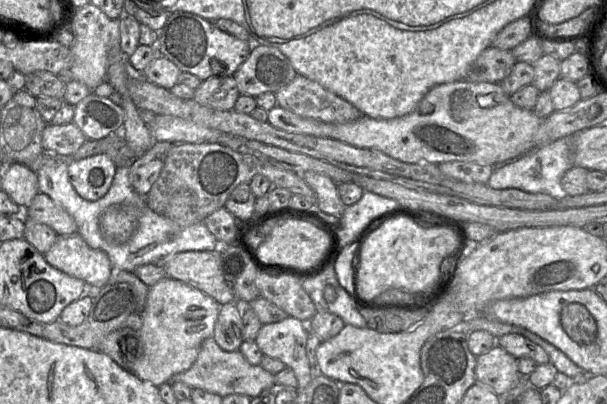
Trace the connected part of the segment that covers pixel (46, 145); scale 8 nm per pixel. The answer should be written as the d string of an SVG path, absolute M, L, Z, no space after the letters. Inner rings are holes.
M73 122L65 125L46 124L42 133L42 146L45 151L71 160L72 155L88 139Z

